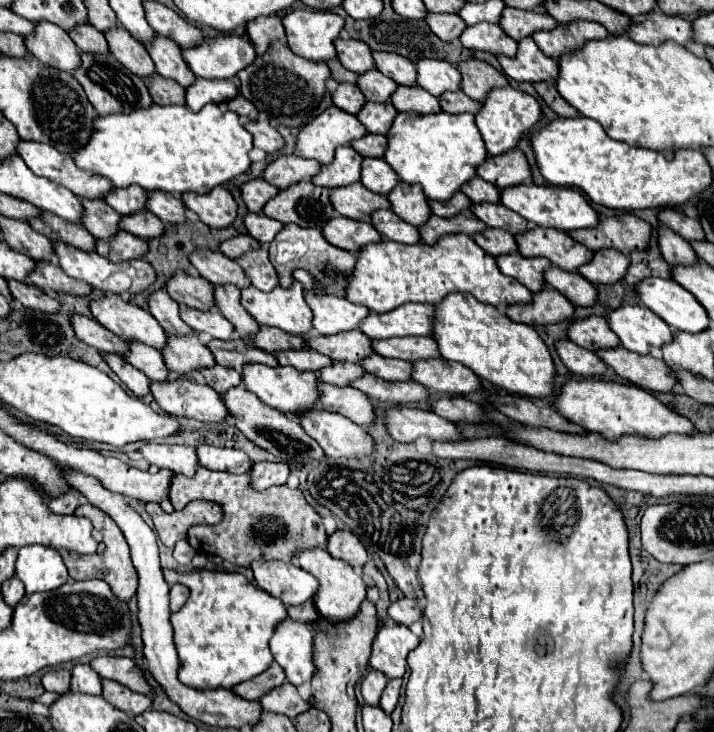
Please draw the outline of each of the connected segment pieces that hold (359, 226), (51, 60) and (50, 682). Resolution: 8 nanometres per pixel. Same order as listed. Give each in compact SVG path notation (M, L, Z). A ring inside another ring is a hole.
M334 217L322 227L324 237L346 251L358 253L368 243L380 243L384 237L376 233L374 225L368 221L356 221L350 217Z
M38 23L34 35L24 37L28 51L44 65L74 73L80 67L80 51L70 35L54 23Z
M58 669L58 671L48 671L44 677L42 677L42 685L46 691L54 691L54 693L68 693L70 689L70 671L64 671L64 669Z

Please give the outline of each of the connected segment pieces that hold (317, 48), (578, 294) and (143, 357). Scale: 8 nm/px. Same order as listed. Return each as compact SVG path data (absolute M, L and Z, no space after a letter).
M296 9L282 17L290 49L310 61L336 59L334 41L344 29L344 19L330 11Z
M550 267L550 269L546 269L544 277L546 277L548 285L558 289L574 305L592 307L592 305L598 303L598 289L596 289L596 285L592 285L590 281L580 277L580 273L570 273L570 271L562 271L562 269Z
M130 343L130 353L124 355L124 359L136 369L140 369L150 381L162 383L168 379L168 367L164 365L164 357L158 349L152 349L142 343Z

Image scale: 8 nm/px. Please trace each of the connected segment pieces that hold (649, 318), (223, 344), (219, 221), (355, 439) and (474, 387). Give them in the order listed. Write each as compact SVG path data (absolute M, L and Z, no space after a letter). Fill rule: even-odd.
M624 305L612 311L608 315L608 323L620 337L622 347L638 355L648 355L652 347L662 347L674 337L666 321L640 305Z
M214 339L214 341L208 343L208 349L212 351L218 365L230 367L230 369L236 369L236 371L242 371L242 367L250 365L250 363L264 363L264 365L270 365L270 367L280 365L278 359L274 357L274 353L256 349L254 345L246 345L242 339L234 339L234 341Z
M224 187L212 189L206 195L196 193L184 193L182 201L188 209L192 209L202 223L214 229L224 229L232 225L238 217L238 203L234 201L232 193Z
M312 409L298 421L304 431L318 441L328 457L368 457L376 451L372 435L368 435L364 427L338 413Z
M428 359L416 361L412 379L422 383L428 389L450 393L450 395L468 395L482 389L482 379L472 373L472 369L444 361L444 359Z

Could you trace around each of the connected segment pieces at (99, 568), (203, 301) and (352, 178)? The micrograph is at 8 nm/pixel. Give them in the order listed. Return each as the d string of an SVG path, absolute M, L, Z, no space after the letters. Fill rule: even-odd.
M90 503L80 505L80 509L76 509L76 515L88 517L92 521L94 529L98 529L98 531L104 533L104 545L106 545L106 549L104 549L102 555L98 555L98 553L96 555L76 555L76 553L70 553L70 551L60 551L70 577L72 579L104 579L112 587L112 591L116 593L116 597L120 597L122 601L130 601L130 597L136 593L138 577L136 577L136 569L132 565L128 543L124 541L124 535L120 531L120 527L112 521L112 517L108 517L102 509L96 509Z
M176 273L168 281L168 293L176 303L186 303L198 311L212 311L216 307L214 285L194 273Z
M344 145L336 149L334 161L330 165L324 165L322 171L312 179L312 183L326 189L346 187L360 181L360 169L362 169L360 153L356 153L350 145Z

